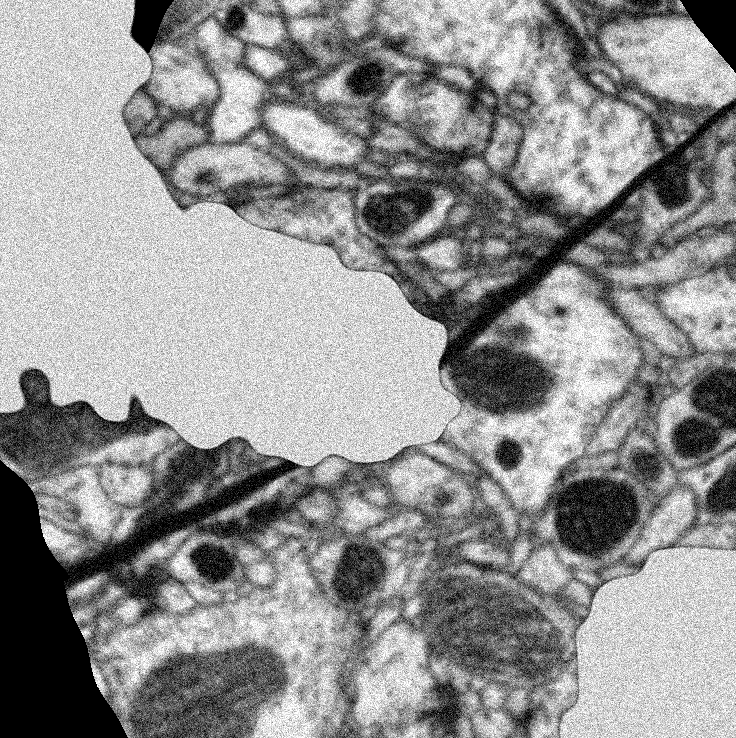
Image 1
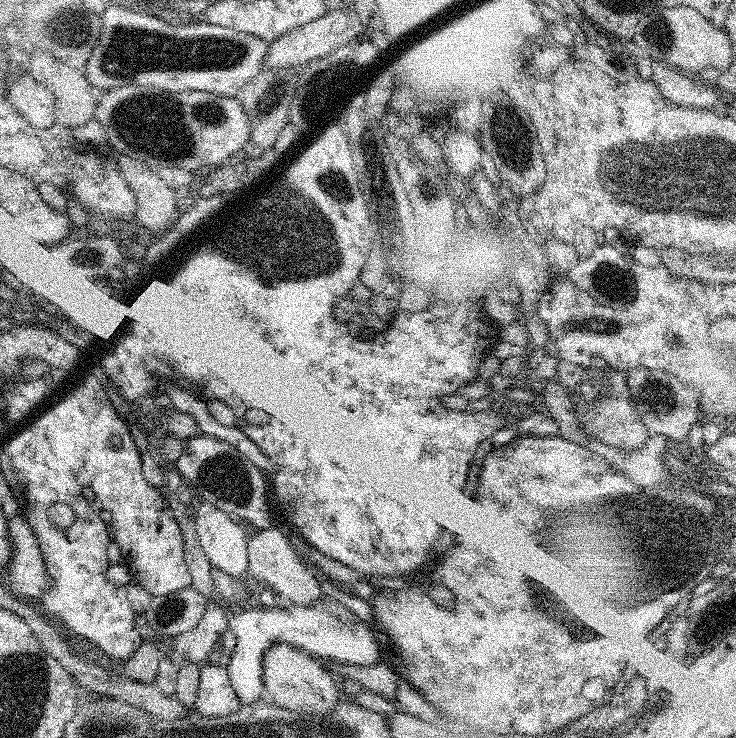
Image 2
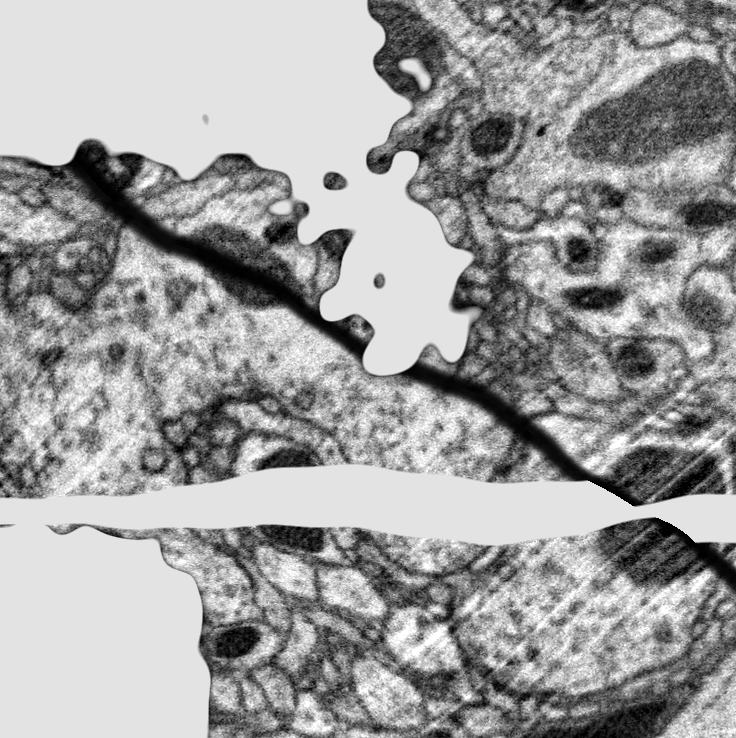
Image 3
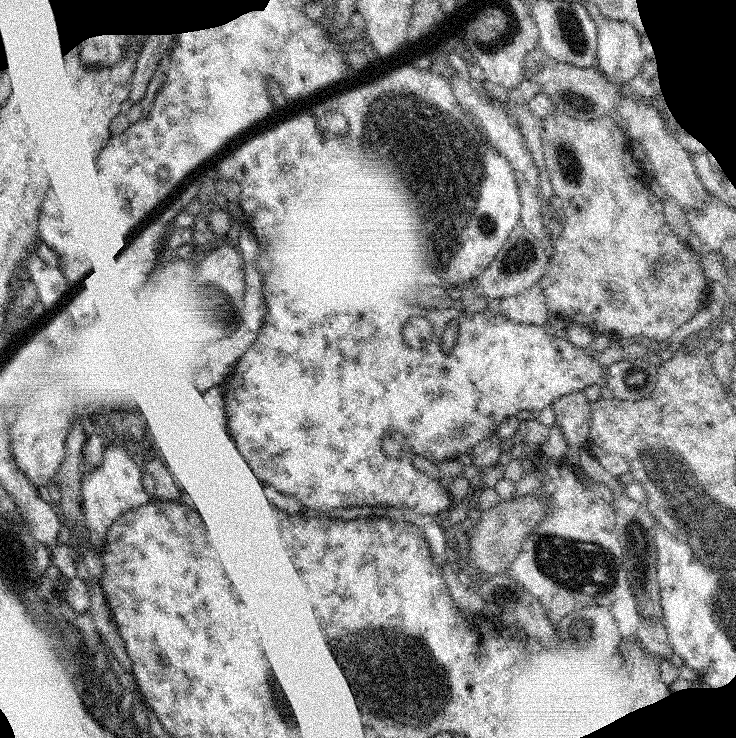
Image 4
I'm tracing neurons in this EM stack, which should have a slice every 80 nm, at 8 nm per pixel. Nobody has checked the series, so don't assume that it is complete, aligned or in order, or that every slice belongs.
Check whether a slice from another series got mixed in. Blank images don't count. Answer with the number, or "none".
none

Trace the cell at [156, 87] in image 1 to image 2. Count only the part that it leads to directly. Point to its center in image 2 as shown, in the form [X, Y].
[298, 681]

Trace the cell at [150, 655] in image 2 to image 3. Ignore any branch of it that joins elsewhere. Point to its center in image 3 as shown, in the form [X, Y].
[218, 691]

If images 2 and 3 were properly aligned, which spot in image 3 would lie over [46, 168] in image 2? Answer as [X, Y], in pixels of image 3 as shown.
[28, 183]

